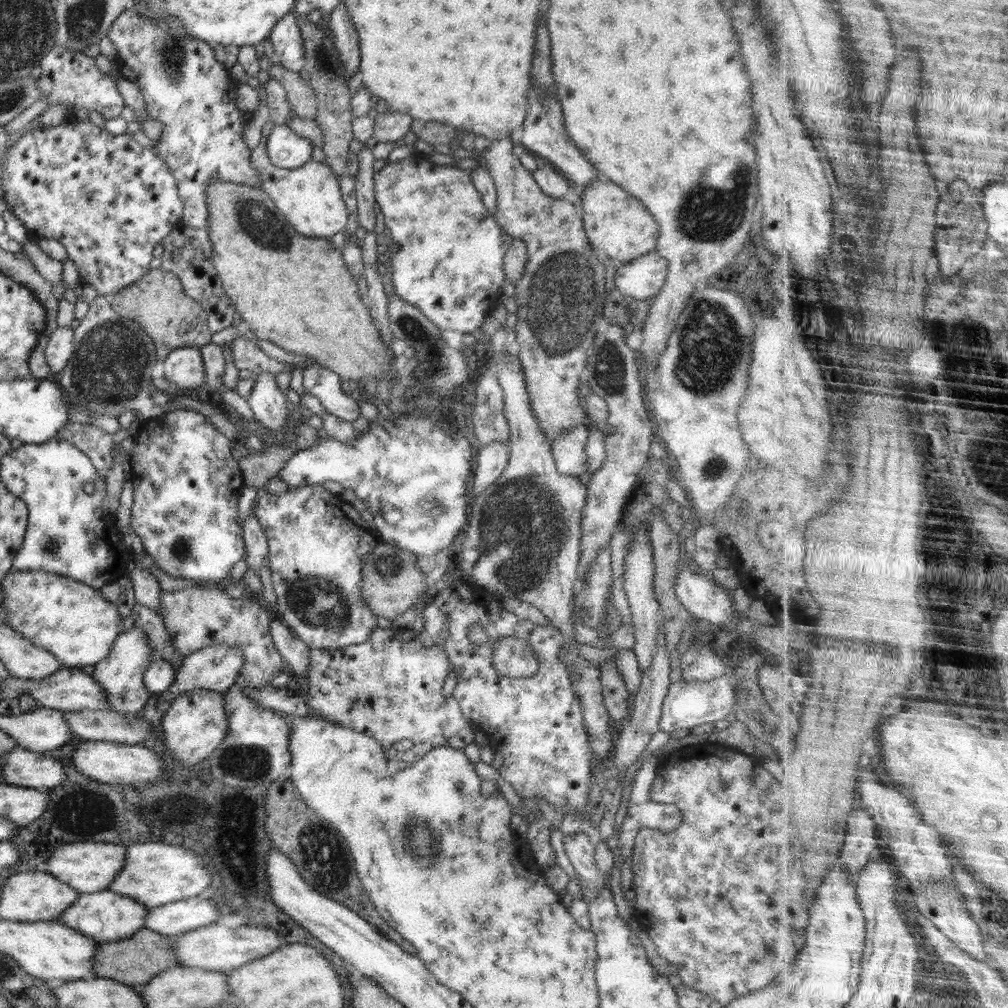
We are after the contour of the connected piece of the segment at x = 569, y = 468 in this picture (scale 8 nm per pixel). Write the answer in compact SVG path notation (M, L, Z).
M575 424L563 430L558 438L553 441L553 457L557 471L577 477L589 471L585 446L591 428L581 424Z

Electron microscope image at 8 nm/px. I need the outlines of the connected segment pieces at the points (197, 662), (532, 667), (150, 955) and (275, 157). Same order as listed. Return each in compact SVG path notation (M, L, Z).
M215 644L206 646L204 650L198 650L182 660L182 665L175 669L174 682L167 688L168 693L165 700L171 703L175 698L183 696L187 690L196 690L205 688L216 692L225 692L233 688L236 675L239 673L241 666L244 665L244 654L240 651L240 646L233 644Z
M501 636L491 651L492 667L502 676L531 677L539 670L541 660L527 640Z
M142 927L129 937L98 945L93 972L95 972L94 978L109 978L133 985L138 989L142 988L155 974L176 964L178 962L173 953L172 936L158 934L149 928Z
M276 125L266 138L266 154L270 162L283 169L292 170L312 160L314 144L306 137L296 135L286 125Z

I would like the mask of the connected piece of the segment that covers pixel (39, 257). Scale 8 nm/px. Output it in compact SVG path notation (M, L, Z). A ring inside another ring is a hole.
M32 237L25 242L22 252L32 261L35 269L52 284L52 290L58 302L64 299L64 291L70 287L62 287L63 262L50 258L38 245L36 238Z

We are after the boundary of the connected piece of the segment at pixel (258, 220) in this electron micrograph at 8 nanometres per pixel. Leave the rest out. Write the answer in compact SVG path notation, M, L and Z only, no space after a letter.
M214 178L214 180L208 182L206 196L208 214L205 228L208 231L210 242L213 246L211 250L211 261L222 281L225 293L230 297L234 308L238 311L241 321L247 323L250 330L252 330L258 338L269 340L276 344L276 346L292 352L292 354L302 354L302 356L314 358L317 362L316 366L336 372L338 376L341 376L342 380L359 380L363 384L370 378L376 378L378 383L380 381L386 381L387 383L392 382L392 380L386 380L386 378L388 378L388 374L390 374L390 376L396 374L393 365L397 356L394 355L392 350L389 350L387 344L385 344L378 334L374 320L372 319L372 314L369 313L369 308L365 305L364 299L360 299L360 295L358 295L356 279L348 272L343 254L338 252L330 240L316 237L308 238L295 232L293 226L288 222L288 219L280 212L280 209L262 188L252 188L252 186L232 184L232 182L220 182L218 178Z

